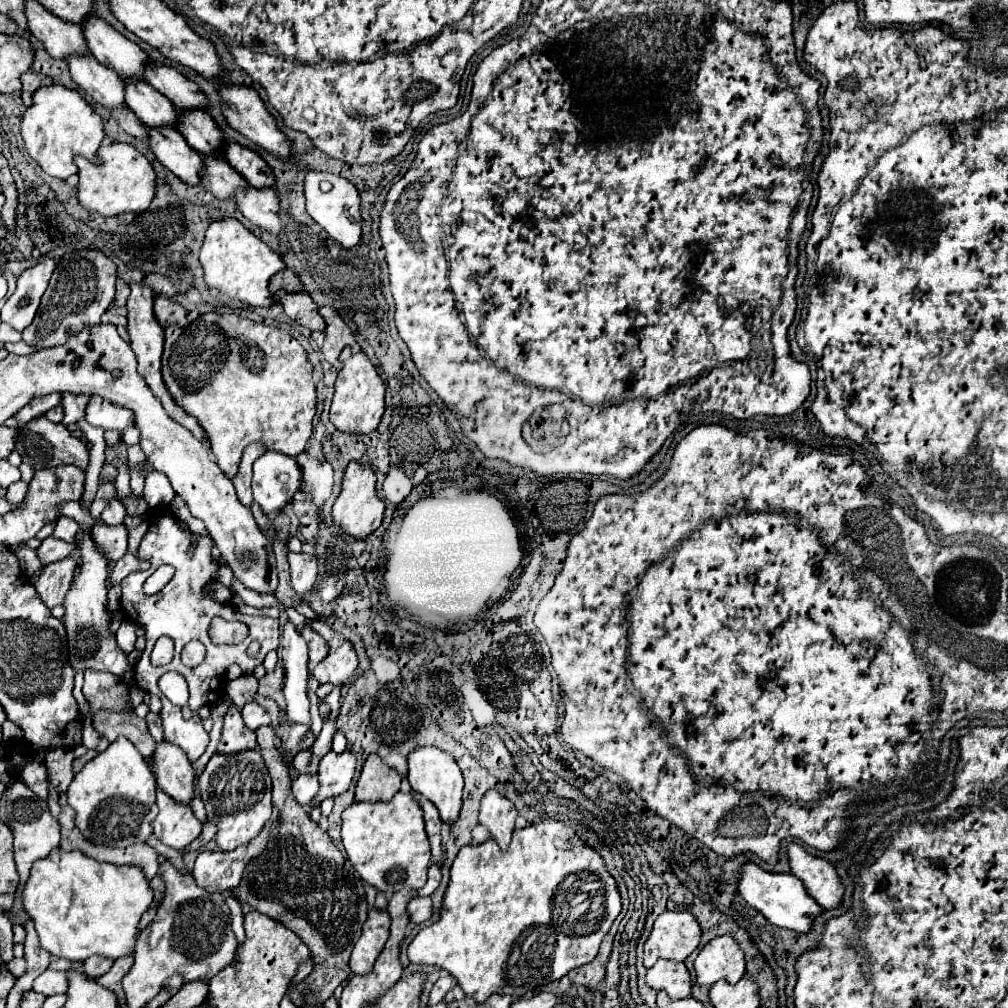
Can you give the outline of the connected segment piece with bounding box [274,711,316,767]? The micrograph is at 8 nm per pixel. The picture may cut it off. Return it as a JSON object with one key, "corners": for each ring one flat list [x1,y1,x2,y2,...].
{"corners":[[280,711,280,727,276,729,276,741,278,741,278,747,284,755,284,763,286,767,292,767,292,761,294,757,304,751,304,749,310,749,316,741,314,733,310,727,306,725,298,725,298,723,290,723,286,713]]}

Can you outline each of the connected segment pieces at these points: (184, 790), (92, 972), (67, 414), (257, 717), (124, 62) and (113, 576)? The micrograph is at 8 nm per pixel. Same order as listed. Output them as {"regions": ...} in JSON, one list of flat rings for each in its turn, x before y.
{"regions":[[[158,743,152,759,158,787,176,803,190,805,194,799,194,769,186,753,172,743]],[[92,955,90,959,84,961,84,969,86,969,86,975,92,977,92,979,98,979,100,975,108,973,110,967,112,967,114,959,108,959,108,957,100,957,100,955]],[[62,393,62,409,64,409,64,425,72,427,76,425,78,419,84,417,84,409,86,409,88,397,86,395,70,395,70,393]],[[250,701,242,707,242,719,254,731,262,725,270,725,270,715,256,701]],[[96,15,86,17,80,27,90,55,124,79,142,79,148,55,136,43,120,35,112,25]],[[126,553,116,565,114,565,114,569,112,569,112,573,110,573,110,581,112,581,112,585,118,585,126,575,130,575,130,573,136,573,138,571,138,567,142,567,142,571,146,571,148,567,150,567,150,563,148,561,140,561,136,555,132,555,132,553]]]}

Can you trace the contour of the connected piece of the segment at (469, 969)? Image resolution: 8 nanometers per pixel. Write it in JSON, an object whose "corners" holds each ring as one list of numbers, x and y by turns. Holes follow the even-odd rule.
{"corners":[[544,819,516,829,506,851,502,851,492,837,480,845,464,845,458,851,444,895,442,917,414,937,408,947,408,957,412,963,446,969,476,1003,484,1003,492,993,506,993,520,999,550,981,562,979,568,971,590,963,620,911,622,899,616,881,608,873,600,853,586,845,570,825],[568,853,578,853,578,863,572,863,574,857,568,859],[610,895,614,895,614,909,606,907]]}

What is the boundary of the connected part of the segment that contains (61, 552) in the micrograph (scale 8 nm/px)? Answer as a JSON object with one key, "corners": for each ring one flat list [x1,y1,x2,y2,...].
{"corners":[[48,537,48,539,42,541,42,545,40,545,40,549,36,553,38,553,40,561,44,565,48,565,48,563,54,563,54,561,60,561,60,559,68,557,72,551,74,551,74,545,72,543,64,543,60,539]]}

